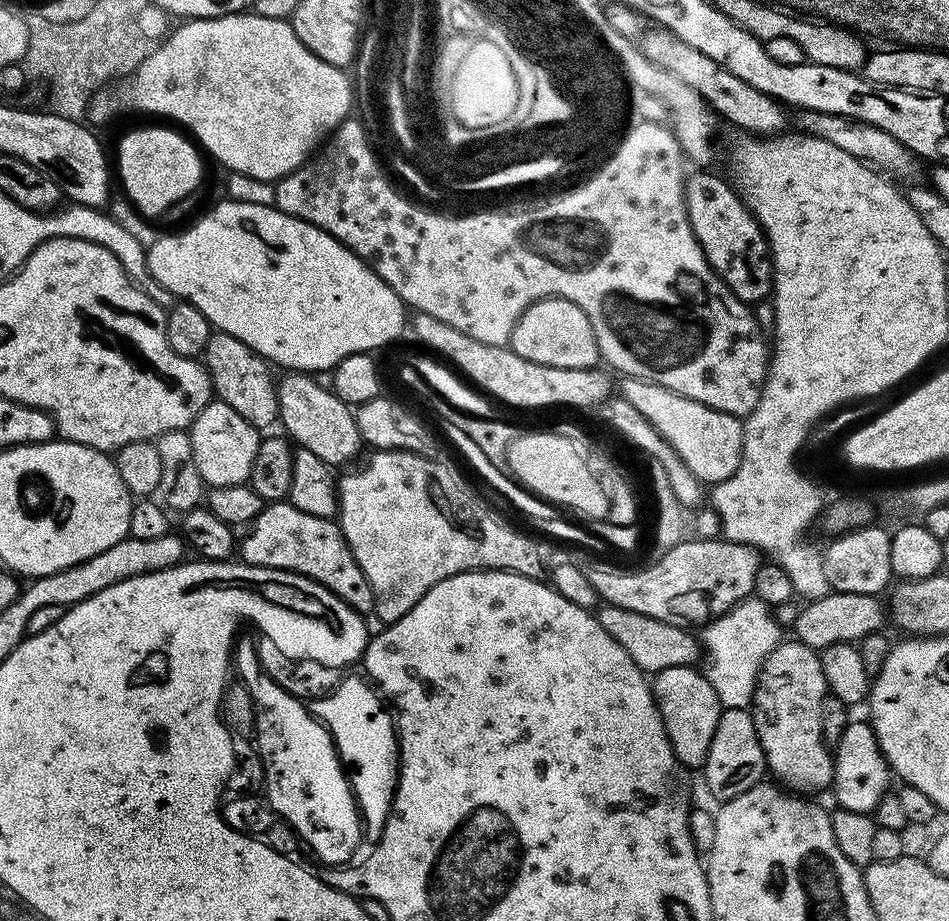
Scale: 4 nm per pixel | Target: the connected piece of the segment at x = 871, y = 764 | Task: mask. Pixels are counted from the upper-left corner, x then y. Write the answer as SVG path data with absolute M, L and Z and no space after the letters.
M853 719L842 730L842 738L834 745L835 768L831 787L836 790L836 804L846 810L875 813L875 808L884 800L888 792L890 769L871 723Z

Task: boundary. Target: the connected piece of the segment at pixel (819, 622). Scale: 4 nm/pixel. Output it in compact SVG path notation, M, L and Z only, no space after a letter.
M829 591L828 595L807 601L799 609L794 636L812 649L823 650L835 644L859 642L864 636L881 631L884 620L886 624L886 608L880 596Z

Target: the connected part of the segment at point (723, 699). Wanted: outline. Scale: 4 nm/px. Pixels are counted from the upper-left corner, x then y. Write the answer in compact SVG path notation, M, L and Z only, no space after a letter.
M748 597L742 603L736 604L728 612L709 621L701 629L700 642L703 651L708 656L706 675L715 694L718 695L721 707L748 708L754 697L756 677L763 660L781 641L782 628L773 616L769 605Z

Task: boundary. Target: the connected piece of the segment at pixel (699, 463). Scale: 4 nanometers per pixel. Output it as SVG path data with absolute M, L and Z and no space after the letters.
M628 378L623 381L622 395L658 434L669 444L694 470L694 474L705 485L715 486L721 484L740 465L742 442L744 441L744 425L741 417L732 416L722 410L714 410L702 402L694 402L666 386L658 386L649 380Z

